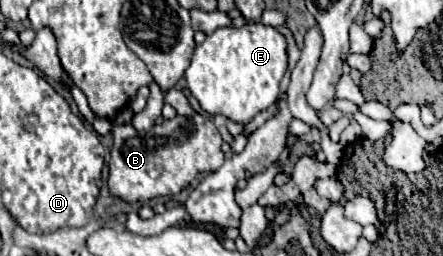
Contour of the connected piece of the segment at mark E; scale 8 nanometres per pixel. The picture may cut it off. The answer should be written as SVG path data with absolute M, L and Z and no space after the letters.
M245 24L241 28L219 28L195 48L185 72L187 86L203 110L211 116L221 114L237 124L249 124L259 112L277 102L279 82L287 72L287 40L271 26Z

